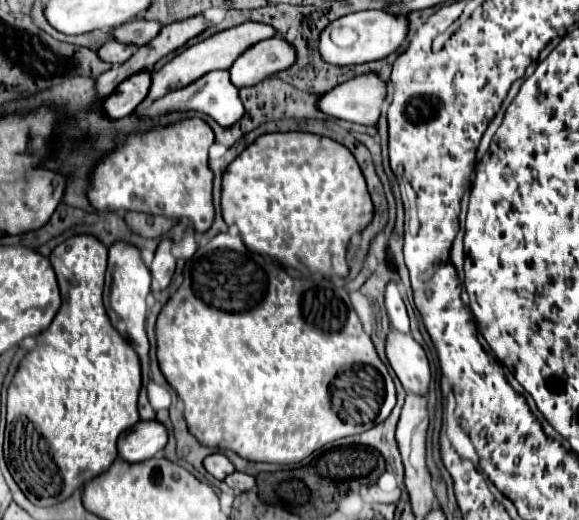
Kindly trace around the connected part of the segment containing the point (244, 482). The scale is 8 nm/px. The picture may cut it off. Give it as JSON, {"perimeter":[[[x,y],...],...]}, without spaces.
{"perimeter":[[[233,471],[231,475],[225,477],[225,483],[235,491],[235,493],[243,493],[243,491],[249,491],[255,487],[255,479],[247,473],[241,473],[241,471]]]}

